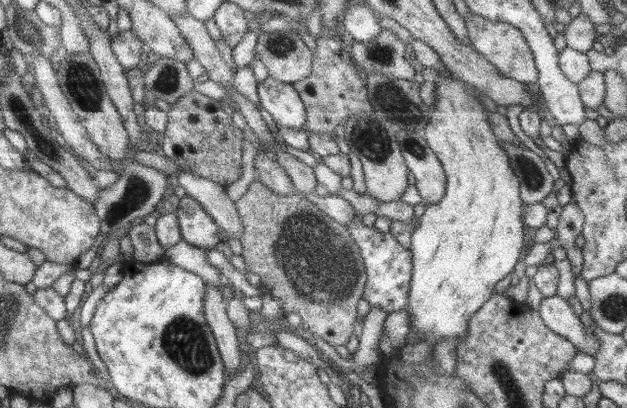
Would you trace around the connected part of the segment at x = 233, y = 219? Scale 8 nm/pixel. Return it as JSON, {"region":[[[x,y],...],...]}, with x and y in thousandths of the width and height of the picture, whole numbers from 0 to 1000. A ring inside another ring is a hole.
{"region":[[[298,419],[289,422],[284,439],[282,453],[295,466],[297,478],[316,493],[346,551],[357,561],[356,581],[383,588],[384,529],[373,495],[362,480],[359,458]]]}

